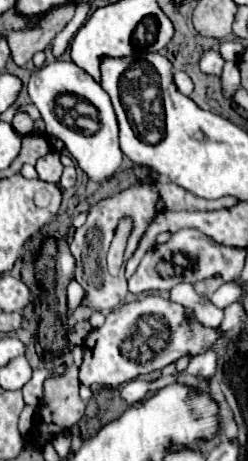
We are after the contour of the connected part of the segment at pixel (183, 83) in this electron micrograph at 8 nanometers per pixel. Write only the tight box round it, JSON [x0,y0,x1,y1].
[174,71,194,95]

